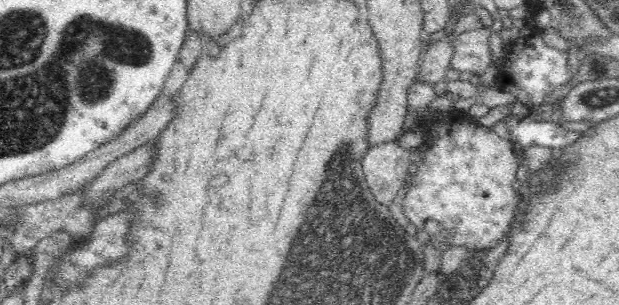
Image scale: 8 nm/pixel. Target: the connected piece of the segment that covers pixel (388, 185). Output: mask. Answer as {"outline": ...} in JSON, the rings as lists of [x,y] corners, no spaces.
{"outline":[[[396,142],[381,143],[375,145],[375,147],[368,148],[365,157],[362,159],[362,170],[377,202],[385,206],[393,203],[406,181],[409,164],[411,163],[409,154],[413,150],[413,148],[403,149]]]}

